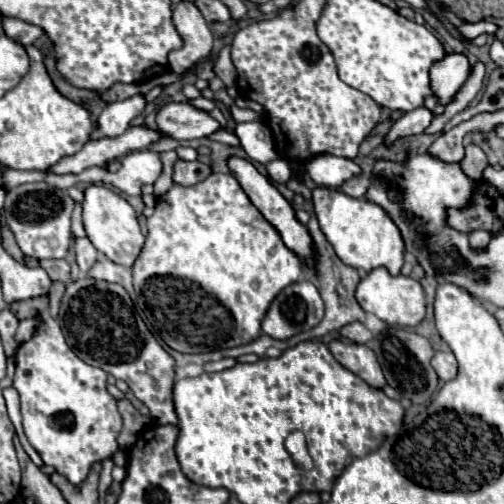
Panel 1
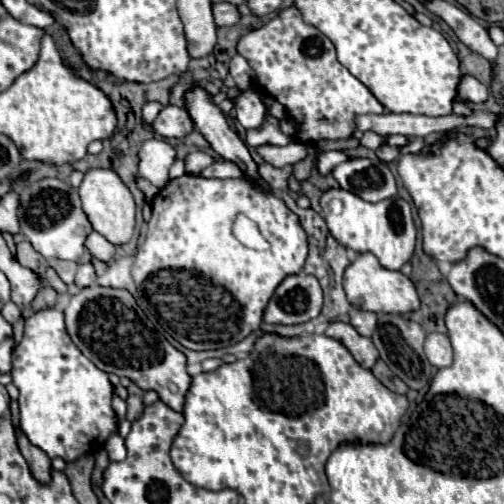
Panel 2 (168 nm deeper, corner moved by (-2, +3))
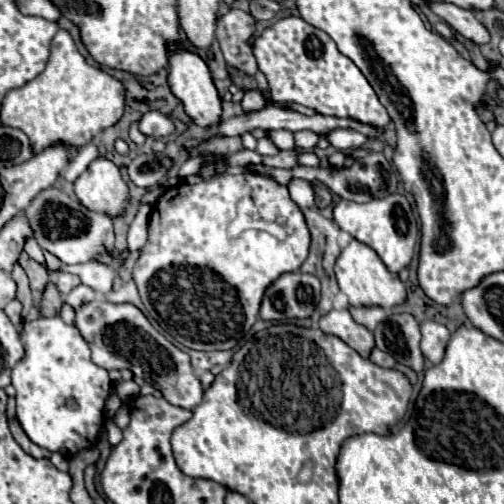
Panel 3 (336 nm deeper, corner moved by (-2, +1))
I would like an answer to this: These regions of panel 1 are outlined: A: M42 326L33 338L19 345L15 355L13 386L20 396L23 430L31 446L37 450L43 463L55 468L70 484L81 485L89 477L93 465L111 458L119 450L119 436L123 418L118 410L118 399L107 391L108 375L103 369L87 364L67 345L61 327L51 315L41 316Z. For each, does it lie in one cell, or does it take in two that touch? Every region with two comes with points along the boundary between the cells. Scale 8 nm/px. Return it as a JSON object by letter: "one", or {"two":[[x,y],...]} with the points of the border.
{"A":"one"}

